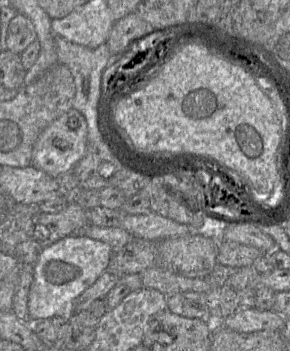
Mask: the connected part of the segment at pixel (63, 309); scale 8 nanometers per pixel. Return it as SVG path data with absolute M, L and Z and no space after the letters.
M76 234L66 236L42 248L34 266L34 278L28 293L28 311L32 321L68 317L76 299L108 269L113 249L106 242Z

